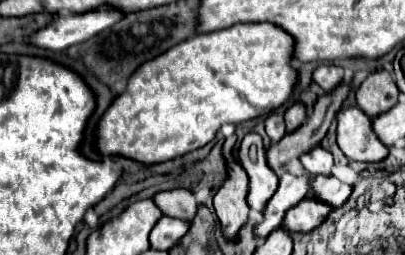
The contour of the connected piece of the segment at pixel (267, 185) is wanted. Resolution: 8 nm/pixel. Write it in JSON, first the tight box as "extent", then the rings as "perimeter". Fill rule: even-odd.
{"extent":[239,134,279,212],"perimeter":[[[247,134],[243,138],[239,148],[239,162],[249,176],[247,202],[253,210],[263,212],[263,206],[267,206],[267,202],[271,200],[271,194],[275,194],[275,188],[279,186],[279,178],[267,166],[261,136]]]}

